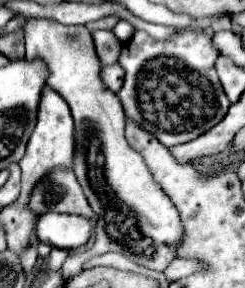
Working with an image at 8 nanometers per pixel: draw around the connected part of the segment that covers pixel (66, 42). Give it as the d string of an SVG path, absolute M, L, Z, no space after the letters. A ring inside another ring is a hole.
M29 18L23 30L27 60L43 60L47 64L47 86L59 92L71 108L75 120L73 170L99 216L95 244L79 256L81 264L93 256L121 252L141 266L163 272L177 258L183 224L171 198L153 180L143 156L125 140L125 112L119 98L101 80L101 60L89 28Z

